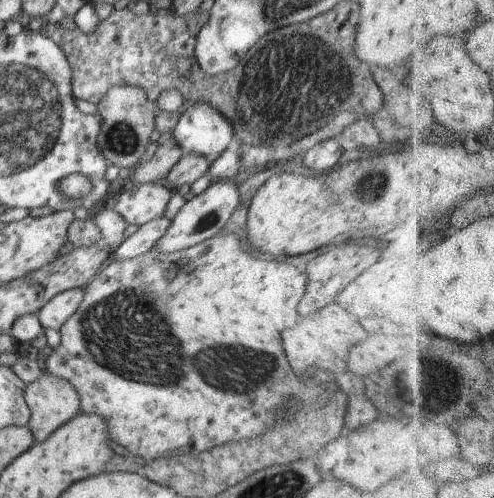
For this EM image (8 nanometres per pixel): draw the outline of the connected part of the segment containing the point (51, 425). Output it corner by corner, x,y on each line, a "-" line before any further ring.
45,371
36,380
26,384
24,402
29,406
30,418
28,427
35,441
47,439
63,423
68,422
80,412
80,401
77,390
65,378
55,377

